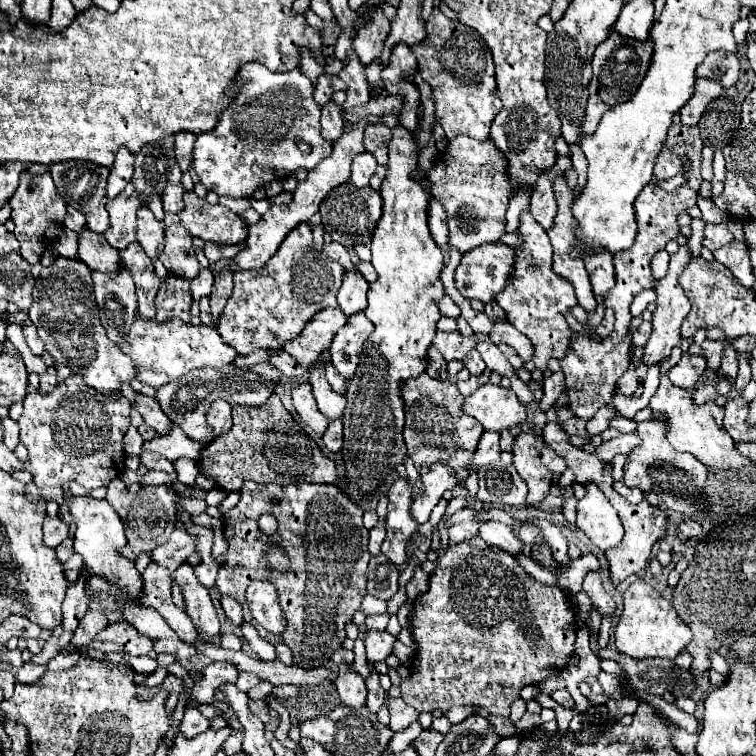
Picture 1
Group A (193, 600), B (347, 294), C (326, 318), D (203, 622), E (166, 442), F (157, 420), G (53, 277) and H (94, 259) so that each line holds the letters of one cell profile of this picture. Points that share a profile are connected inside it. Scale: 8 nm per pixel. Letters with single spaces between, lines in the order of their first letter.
A D
B
C
E
F
G
H

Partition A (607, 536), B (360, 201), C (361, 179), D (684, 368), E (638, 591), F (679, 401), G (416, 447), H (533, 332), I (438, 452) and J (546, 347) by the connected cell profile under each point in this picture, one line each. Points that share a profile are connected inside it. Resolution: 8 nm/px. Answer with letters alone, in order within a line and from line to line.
A
B
C
D
E
F
G I
H J

